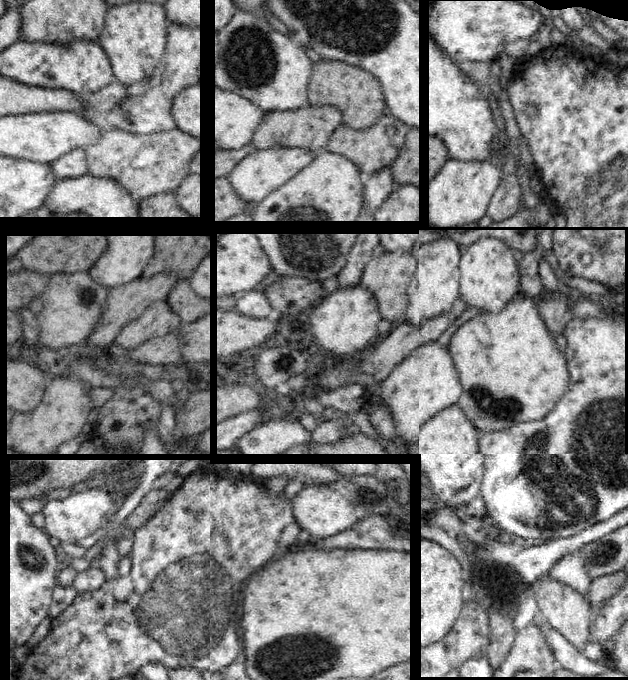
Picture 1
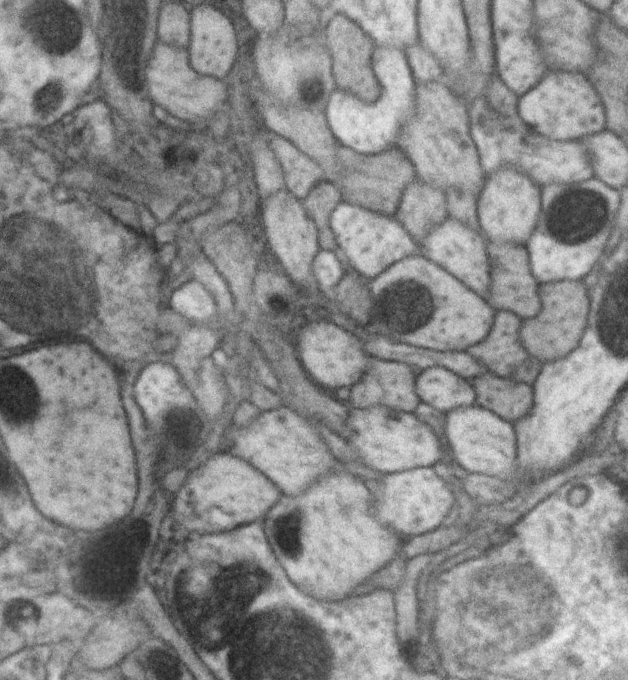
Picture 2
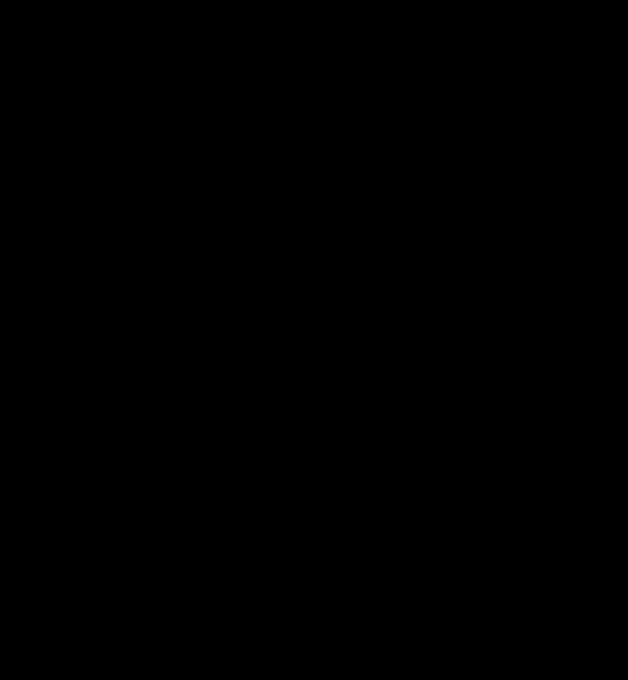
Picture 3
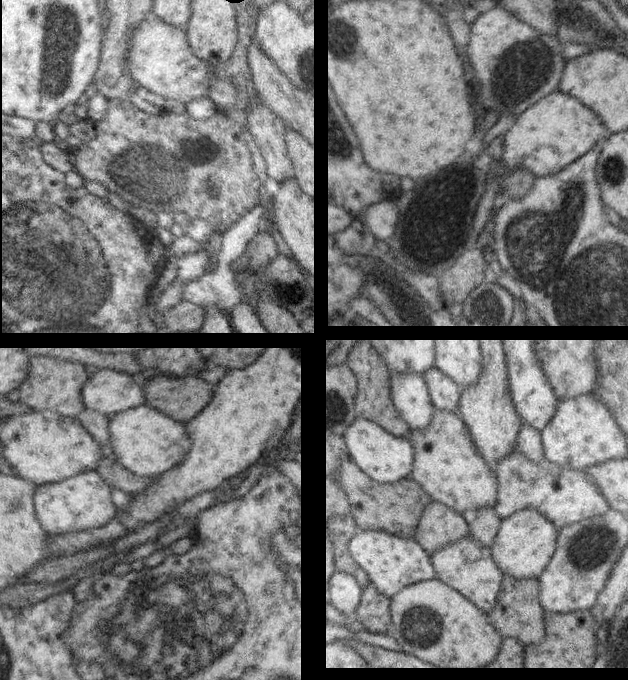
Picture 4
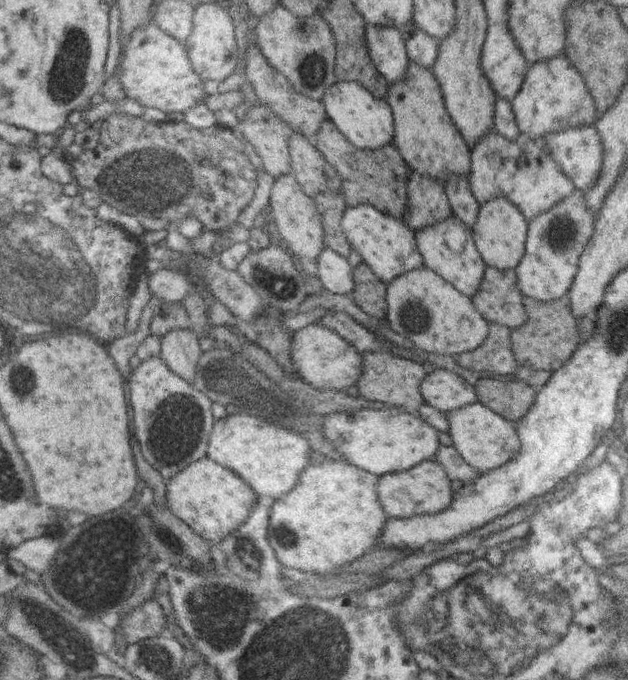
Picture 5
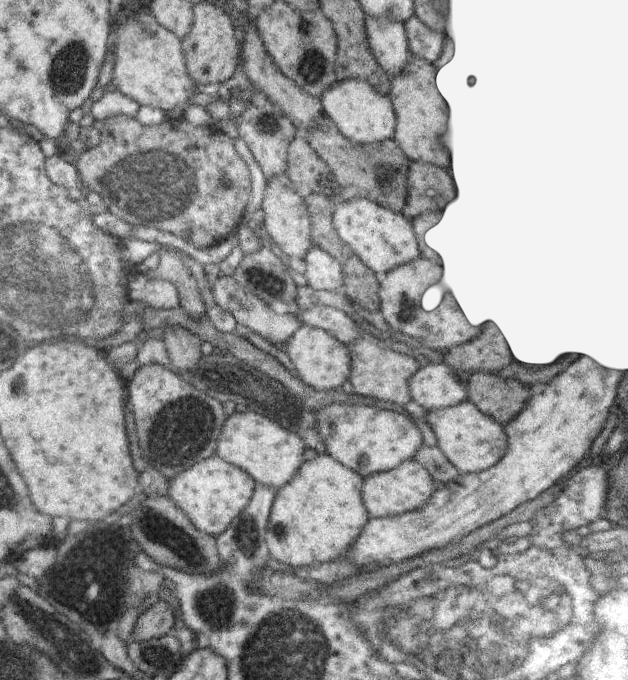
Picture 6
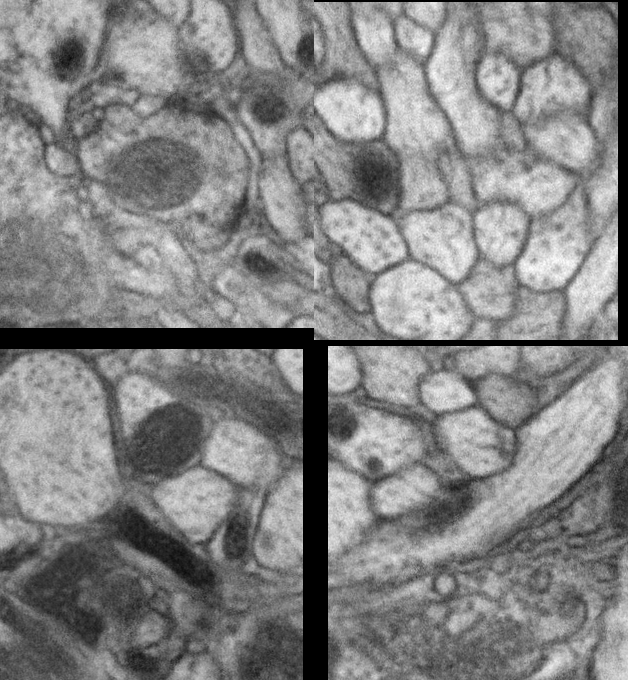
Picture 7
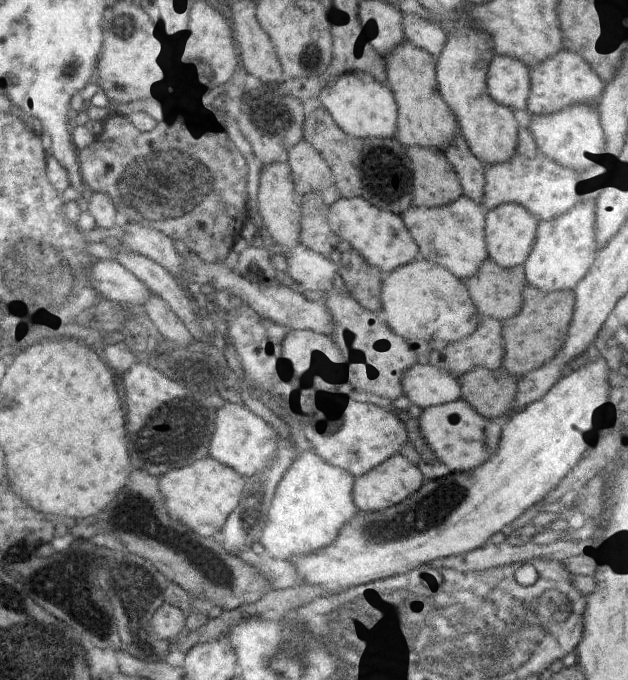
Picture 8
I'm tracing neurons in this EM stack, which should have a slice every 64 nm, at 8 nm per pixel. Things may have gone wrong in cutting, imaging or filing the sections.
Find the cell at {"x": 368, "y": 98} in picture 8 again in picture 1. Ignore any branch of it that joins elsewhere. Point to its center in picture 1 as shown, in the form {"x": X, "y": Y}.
{"x": 131, "y": 243}

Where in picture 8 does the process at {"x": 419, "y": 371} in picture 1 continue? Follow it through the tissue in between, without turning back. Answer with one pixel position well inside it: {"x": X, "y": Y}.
{"x": 243, "y": 441}

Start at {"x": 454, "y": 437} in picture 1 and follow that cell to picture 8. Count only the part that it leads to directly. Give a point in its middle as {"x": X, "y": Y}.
{"x": 202, "y": 496}

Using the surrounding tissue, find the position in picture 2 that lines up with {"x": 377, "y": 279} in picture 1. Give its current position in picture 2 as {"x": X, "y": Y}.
{"x": 386, "y": 376}

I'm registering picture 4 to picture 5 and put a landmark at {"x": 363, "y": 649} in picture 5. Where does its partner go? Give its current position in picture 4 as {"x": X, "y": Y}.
{"x": 22, "y": 664}

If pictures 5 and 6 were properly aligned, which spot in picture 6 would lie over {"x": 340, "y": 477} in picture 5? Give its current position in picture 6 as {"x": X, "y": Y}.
{"x": 334, "y": 476}

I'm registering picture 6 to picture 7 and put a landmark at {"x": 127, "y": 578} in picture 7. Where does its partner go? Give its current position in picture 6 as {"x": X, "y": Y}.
{"x": 139, "y": 570}

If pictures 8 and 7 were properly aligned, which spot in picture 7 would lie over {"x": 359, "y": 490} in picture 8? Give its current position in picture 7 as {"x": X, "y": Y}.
{"x": 372, "y": 495}

